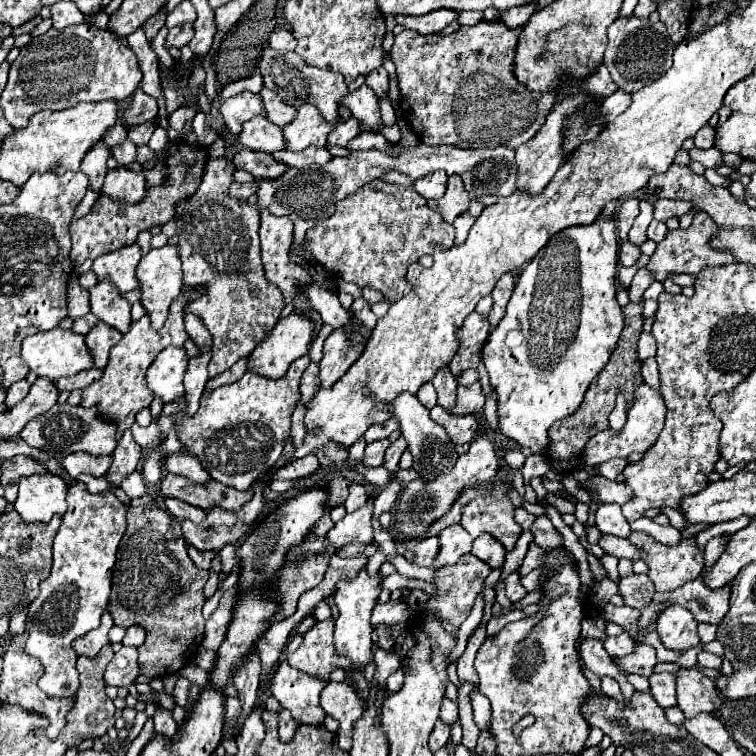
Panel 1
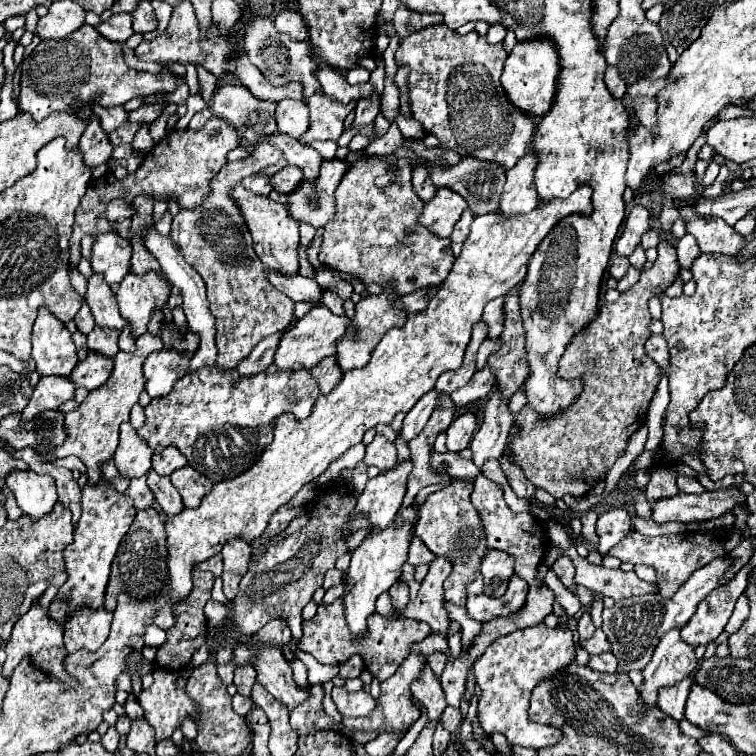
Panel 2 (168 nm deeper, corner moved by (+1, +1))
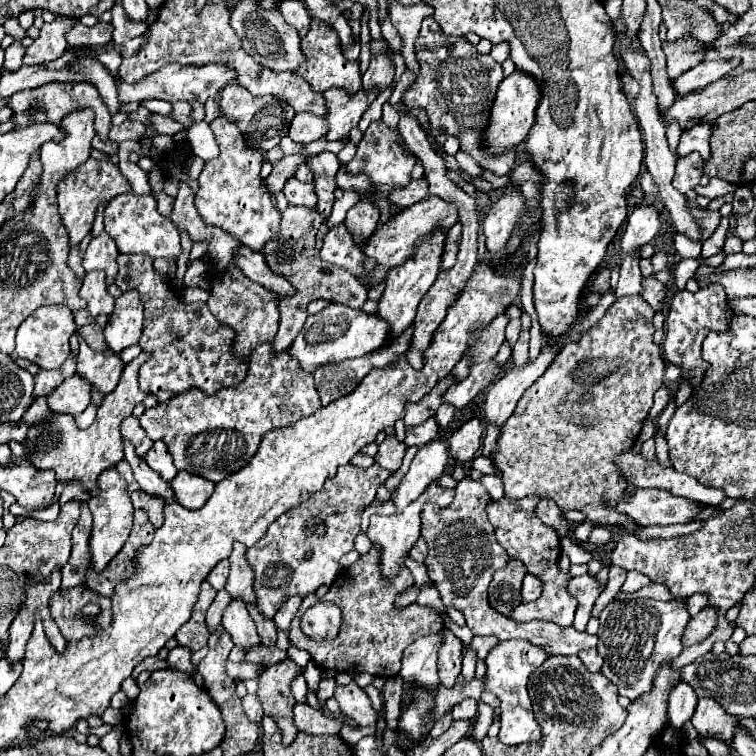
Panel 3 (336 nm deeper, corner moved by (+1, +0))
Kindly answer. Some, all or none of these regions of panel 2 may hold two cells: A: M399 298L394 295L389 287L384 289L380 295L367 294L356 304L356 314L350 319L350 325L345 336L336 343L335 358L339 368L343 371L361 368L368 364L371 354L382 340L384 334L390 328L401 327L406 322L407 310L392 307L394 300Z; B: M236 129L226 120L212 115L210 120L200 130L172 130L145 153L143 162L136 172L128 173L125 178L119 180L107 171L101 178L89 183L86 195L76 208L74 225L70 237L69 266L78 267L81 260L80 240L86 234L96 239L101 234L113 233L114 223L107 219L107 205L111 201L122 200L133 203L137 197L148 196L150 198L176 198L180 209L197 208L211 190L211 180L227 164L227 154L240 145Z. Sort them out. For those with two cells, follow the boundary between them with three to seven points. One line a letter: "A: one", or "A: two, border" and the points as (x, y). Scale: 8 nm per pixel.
A: one
B: one

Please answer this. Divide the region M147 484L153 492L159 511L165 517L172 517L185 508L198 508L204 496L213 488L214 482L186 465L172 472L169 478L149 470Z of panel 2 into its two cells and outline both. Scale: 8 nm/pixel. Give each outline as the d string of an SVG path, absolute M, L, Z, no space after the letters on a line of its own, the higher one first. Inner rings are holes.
M190 465L175 470L168 479L180 493L185 508L198 508L214 484L210 478L196 472Z
M153 470L147 472L148 488L153 492L156 507L165 517L176 516L185 509L178 490L167 476L159 476Z

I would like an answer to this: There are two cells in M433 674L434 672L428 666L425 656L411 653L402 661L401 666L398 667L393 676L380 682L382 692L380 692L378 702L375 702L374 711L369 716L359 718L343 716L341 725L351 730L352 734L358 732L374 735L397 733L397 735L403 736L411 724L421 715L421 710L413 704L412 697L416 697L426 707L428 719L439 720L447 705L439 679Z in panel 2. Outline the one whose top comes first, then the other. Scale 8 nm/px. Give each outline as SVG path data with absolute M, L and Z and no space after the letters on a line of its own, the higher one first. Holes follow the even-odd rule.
M411 653L402 661L401 666L398 667L393 676L380 682L380 690L382 692L380 692L378 702L375 702L374 711L369 716L359 718L346 718L343 716L341 725L351 730L352 734L358 732L374 735L397 733L397 735L403 736L411 724L421 715L420 708L412 702L411 683L421 675L422 667L425 663L427 663L425 656Z
M425 663L421 675L411 683L411 692L428 710L428 719L439 720L447 705L439 679L433 674L432 669Z

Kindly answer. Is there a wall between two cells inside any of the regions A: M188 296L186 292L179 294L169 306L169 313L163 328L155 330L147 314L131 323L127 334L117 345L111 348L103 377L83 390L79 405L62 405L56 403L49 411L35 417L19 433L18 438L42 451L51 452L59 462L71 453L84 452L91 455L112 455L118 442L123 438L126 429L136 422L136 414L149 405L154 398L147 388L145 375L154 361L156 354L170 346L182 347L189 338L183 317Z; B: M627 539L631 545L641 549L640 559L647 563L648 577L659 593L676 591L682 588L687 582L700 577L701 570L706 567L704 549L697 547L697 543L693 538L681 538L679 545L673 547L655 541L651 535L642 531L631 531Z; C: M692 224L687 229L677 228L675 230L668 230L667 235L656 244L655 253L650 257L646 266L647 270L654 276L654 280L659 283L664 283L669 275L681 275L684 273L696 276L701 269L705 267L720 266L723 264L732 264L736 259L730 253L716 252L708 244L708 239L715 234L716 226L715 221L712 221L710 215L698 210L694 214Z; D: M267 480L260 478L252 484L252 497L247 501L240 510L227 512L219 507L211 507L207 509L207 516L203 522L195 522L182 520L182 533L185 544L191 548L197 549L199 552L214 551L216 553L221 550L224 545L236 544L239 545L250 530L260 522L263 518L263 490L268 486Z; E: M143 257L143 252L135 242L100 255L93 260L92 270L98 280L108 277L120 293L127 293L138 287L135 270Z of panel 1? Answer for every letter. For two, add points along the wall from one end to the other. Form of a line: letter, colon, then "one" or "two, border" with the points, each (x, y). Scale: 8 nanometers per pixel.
A: two, border (78, 405), (85, 408), (93, 407), (101, 419), (113, 423), (115, 438), (118, 441)
B: one
C: one
D: one
E: one

